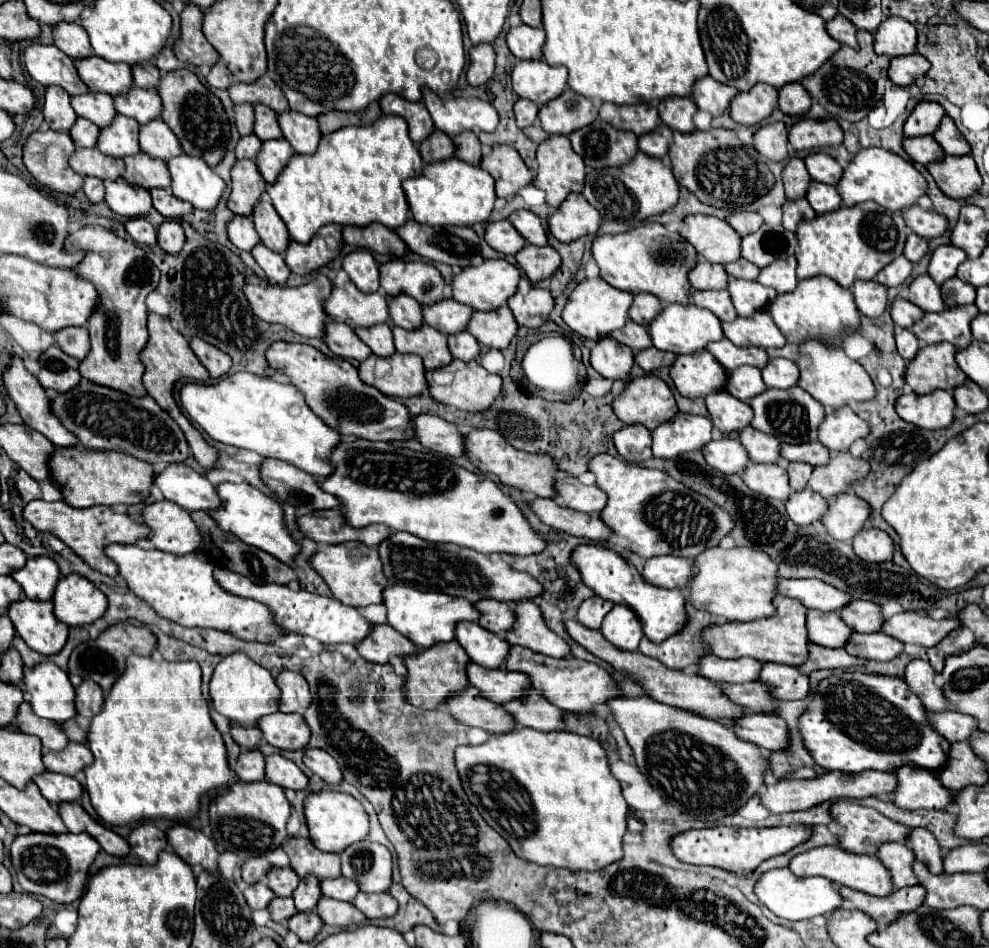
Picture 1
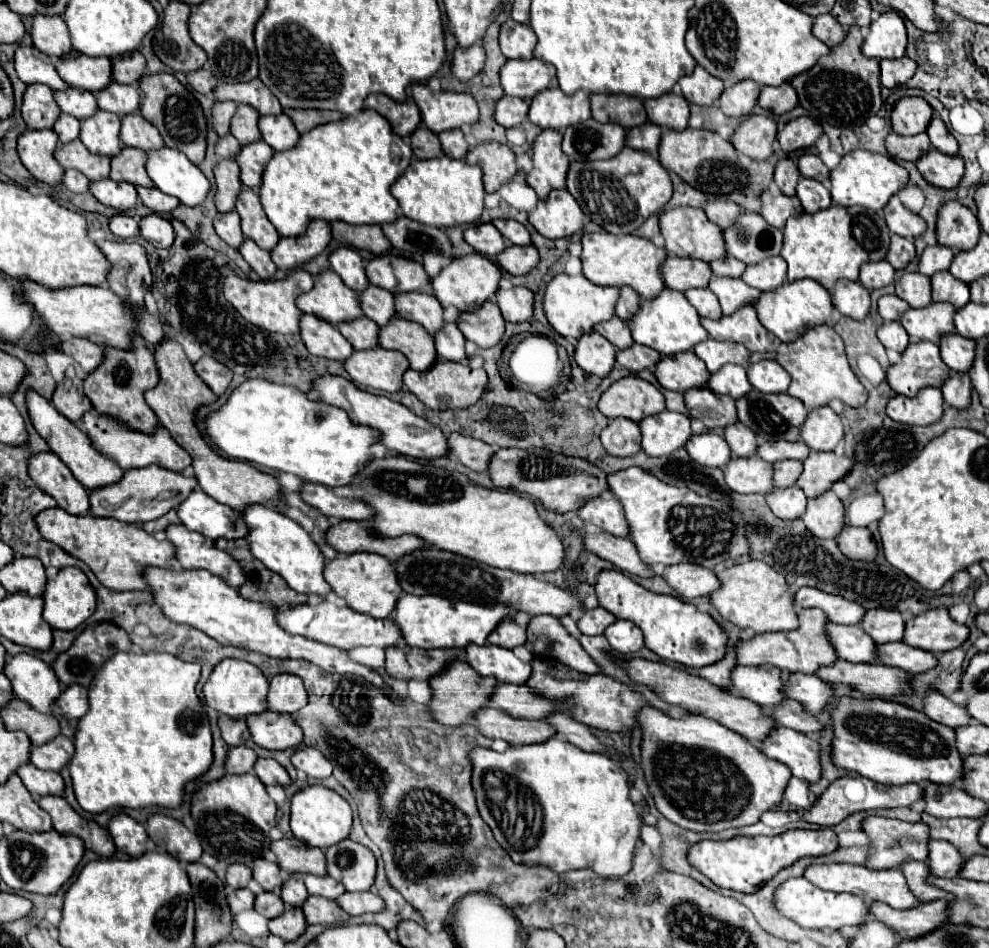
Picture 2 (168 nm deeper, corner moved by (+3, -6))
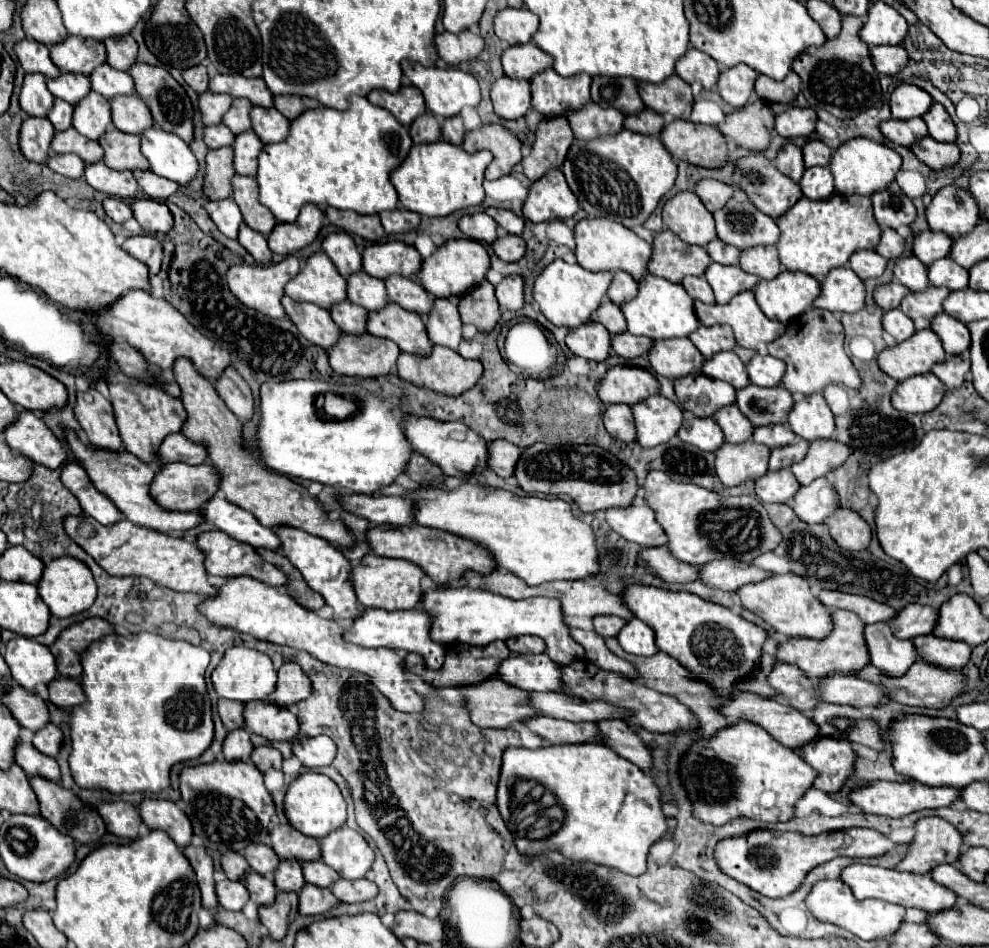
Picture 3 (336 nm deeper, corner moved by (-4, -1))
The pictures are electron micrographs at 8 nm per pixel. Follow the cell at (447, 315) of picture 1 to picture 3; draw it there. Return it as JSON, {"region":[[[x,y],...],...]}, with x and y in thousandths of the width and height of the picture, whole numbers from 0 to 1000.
{"region":[[[393,291],[389,300],[391,300],[393,316],[407,323],[410,327],[430,333],[438,327],[438,314],[426,300],[422,300],[422,295],[407,291]]]}

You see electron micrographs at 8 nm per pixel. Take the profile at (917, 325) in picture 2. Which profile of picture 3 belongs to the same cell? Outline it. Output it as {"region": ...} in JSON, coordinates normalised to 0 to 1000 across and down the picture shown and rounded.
{"region":[[[939,302],[935,308],[921,308],[913,319],[911,327],[921,338],[937,338],[941,340],[945,333],[953,331],[953,319],[960,312],[958,304]]]}

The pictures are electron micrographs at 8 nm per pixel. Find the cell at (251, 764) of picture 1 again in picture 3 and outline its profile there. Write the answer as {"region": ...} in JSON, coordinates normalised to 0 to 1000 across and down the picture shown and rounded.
{"region":[[[246,768],[230,774],[225,785],[225,795],[230,804],[254,804],[254,793],[256,793],[256,785]]]}

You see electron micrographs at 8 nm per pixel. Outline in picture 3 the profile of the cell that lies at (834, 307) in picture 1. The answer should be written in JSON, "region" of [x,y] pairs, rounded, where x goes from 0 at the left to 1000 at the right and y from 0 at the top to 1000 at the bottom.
{"region":[[[794,285],[780,297],[769,295],[763,304],[763,314],[776,335],[796,342],[822,325],[828,308],[830,300],[822,291]]]}

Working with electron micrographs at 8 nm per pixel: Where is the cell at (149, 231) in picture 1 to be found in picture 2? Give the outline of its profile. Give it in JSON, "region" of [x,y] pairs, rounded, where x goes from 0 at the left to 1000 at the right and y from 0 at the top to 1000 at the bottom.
{"region":[[[115,227],[111,231],[111,244],[121,252],[133,252],[140,248],[140,235],[131,227]]]}

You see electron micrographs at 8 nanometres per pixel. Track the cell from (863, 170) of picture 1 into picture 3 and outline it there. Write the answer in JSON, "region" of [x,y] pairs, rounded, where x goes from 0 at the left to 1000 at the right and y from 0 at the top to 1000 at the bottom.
{"region":[[[862,146],[846,156],[846,160],[840,167],[840,181],[844,186],[844,203],[850,207],[881,207],[885,203],[893,203],[911,179],[911,165],[889,150],[883,150],[879,146]]]}

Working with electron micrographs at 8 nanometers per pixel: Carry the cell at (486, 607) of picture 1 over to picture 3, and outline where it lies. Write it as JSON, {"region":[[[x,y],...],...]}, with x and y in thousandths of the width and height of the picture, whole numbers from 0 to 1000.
{"region":[[[523,671],[523,673],[515,673],[511,679],[521,690],[547,690],[547,688],[551,688],[551,677],[543,671]]]}

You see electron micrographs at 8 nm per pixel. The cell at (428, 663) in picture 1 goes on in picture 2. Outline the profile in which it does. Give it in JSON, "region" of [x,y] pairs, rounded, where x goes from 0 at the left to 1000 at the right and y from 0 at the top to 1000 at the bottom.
{"region":[[[459,697],[457,701],[453,701],[453,706],[441,714],[435,716],[435,725],[437,725],[437,742],[435,742],[435,750],[439,754],[439,758],[447,765],[469,765],[473,763],[477,756],[481,756],[481,752],[489,746],[493,746],[495,733],[499,731],[504,718],[499,714],[487,714],[481,706],[477,706],[471,697]]]}

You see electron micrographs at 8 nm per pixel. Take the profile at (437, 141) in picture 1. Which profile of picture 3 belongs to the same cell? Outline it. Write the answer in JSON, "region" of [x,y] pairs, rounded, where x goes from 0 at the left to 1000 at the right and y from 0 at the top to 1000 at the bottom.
{"region":[[[428,120],[424,122],[416,135],[416,146],[420,152],[438,152],[438,150],[444,150],[446,148],[446,135],[444,135],[444,129],[438,120]]]}

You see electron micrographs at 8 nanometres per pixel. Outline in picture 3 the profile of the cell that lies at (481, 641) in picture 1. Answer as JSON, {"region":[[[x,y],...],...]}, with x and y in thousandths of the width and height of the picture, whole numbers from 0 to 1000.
{"region":[[[517,690],[507,696],[505,711],[513,722],[533,730],[563,730],[567,726],[565,705],[551,690]]]}

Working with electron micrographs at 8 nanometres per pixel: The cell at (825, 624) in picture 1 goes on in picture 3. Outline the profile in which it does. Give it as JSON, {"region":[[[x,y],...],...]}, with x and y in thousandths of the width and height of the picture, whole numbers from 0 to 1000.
{"region":[[[895,656],[877,658],[873,667],[881,700],[899,713],[915,711],[919,703],[929,694],[923,679],[919,675],[907,675]]]}

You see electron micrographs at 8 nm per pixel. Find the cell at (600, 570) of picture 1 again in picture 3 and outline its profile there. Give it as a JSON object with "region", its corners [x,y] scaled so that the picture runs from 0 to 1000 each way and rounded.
{"region":[[[636,616],[626,629],[640,650],[660,662],[666,686],[674,688],[703,713],[723,724],[729,734],[735,734],[747,717],[755,717],[755,711],[765,705],[776,669],[771,662],[751,654],[745,646],[697,624],[680,624],[650,616]]]}

